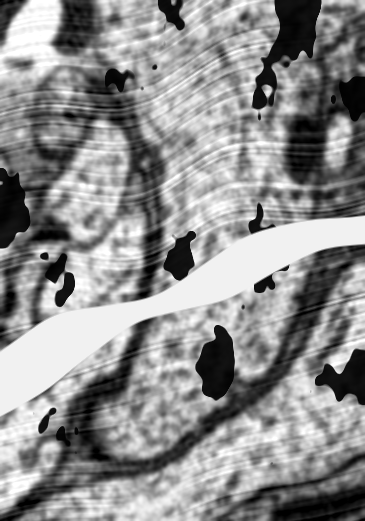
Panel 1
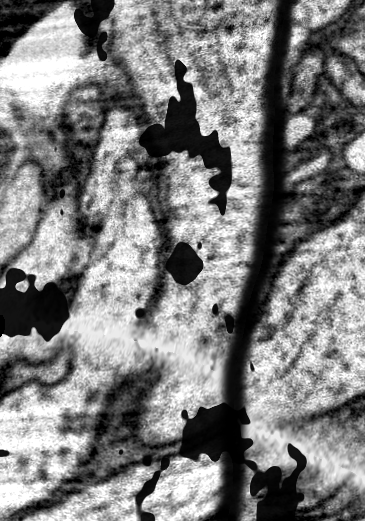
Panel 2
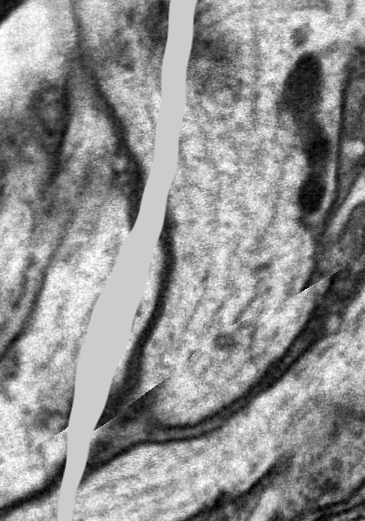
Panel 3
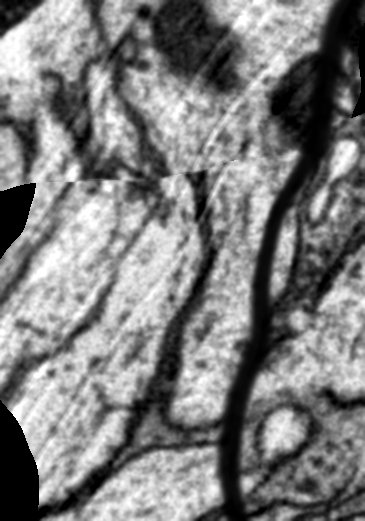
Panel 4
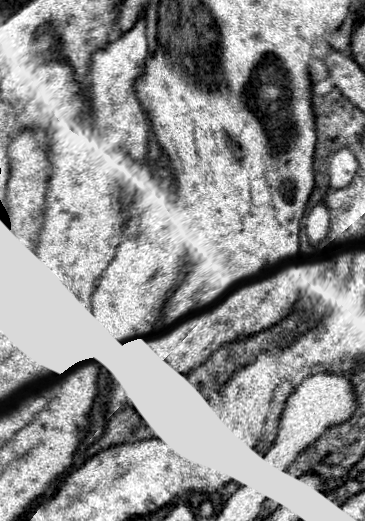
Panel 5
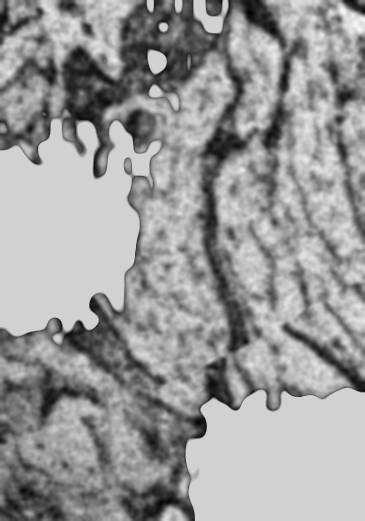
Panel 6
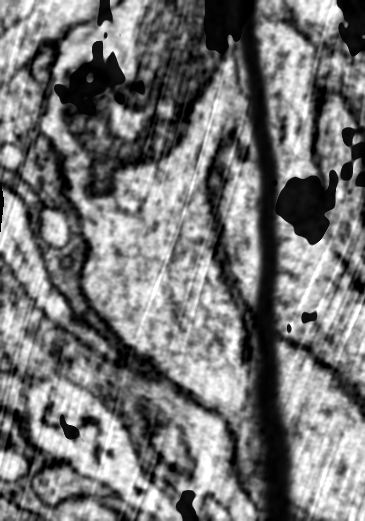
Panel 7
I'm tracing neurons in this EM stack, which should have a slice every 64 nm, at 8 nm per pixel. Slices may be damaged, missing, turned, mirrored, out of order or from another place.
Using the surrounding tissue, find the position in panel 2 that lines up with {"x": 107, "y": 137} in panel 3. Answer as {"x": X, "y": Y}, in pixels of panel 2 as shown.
{"x": 135, "y": 132}

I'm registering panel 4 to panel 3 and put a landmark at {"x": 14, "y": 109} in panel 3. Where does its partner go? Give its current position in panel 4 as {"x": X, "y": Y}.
{"x": 36, "y": 111}

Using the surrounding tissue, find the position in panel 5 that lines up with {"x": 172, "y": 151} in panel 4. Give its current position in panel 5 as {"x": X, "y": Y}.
{"x": 177, "y": 150}

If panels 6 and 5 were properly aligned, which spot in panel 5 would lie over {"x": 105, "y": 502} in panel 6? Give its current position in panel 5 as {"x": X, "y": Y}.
{"x": 248, "y": 497}

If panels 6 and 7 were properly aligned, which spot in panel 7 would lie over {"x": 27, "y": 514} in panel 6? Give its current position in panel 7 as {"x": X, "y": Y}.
{"x": 49, "y": 508}

